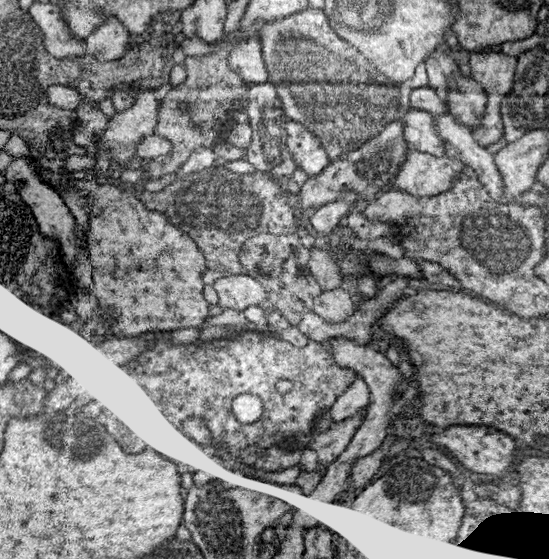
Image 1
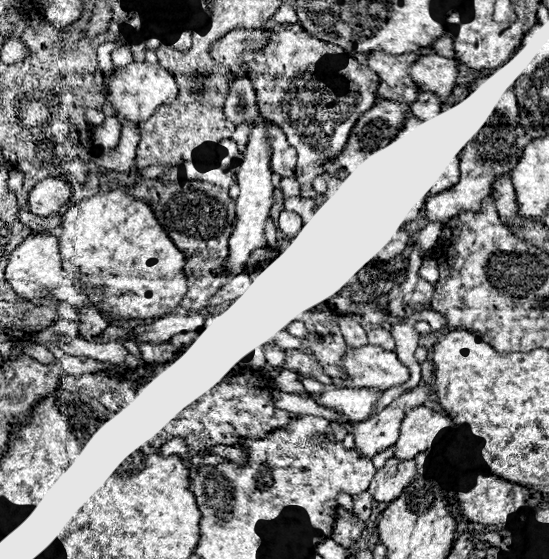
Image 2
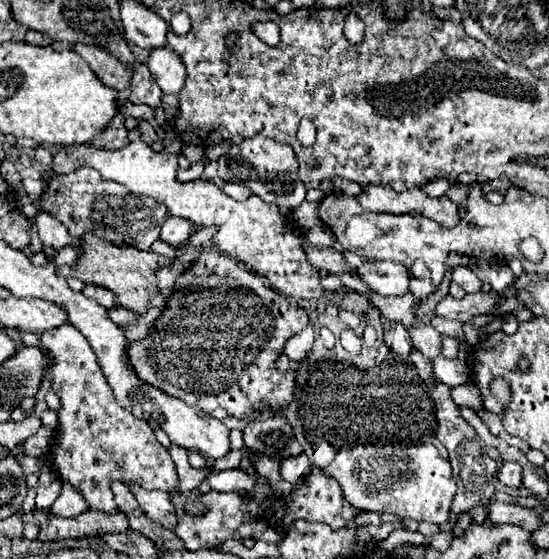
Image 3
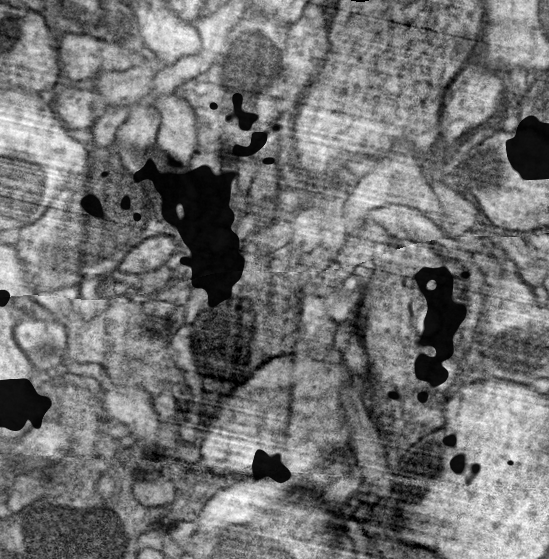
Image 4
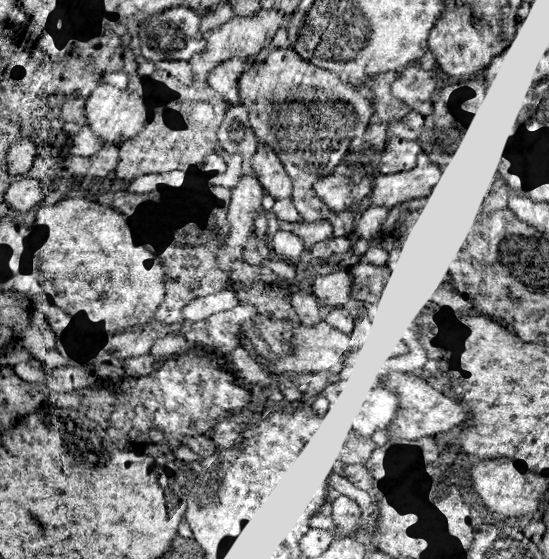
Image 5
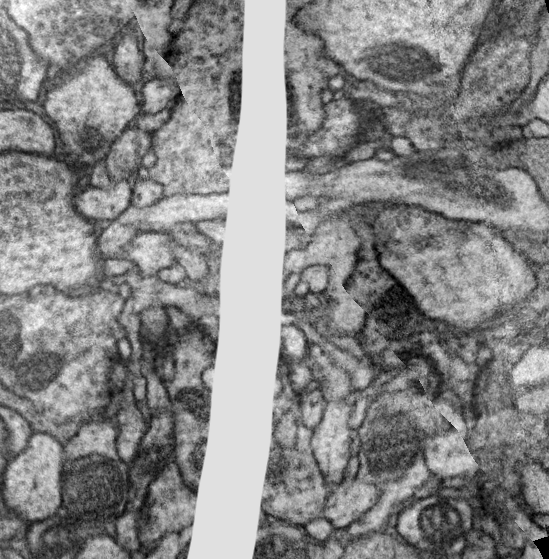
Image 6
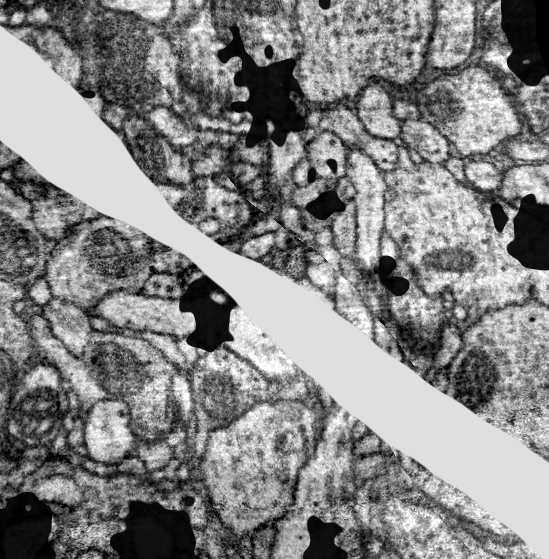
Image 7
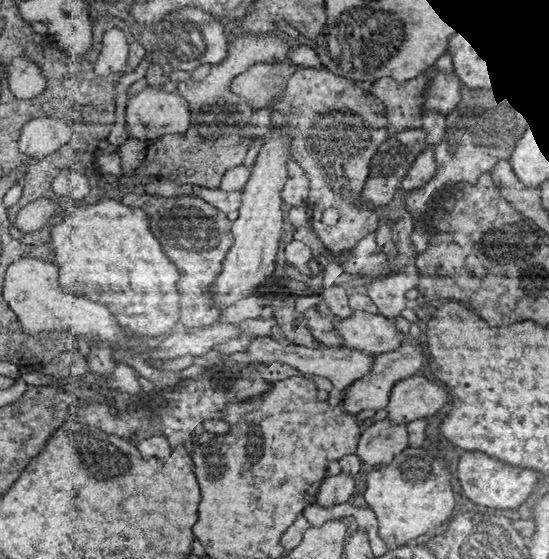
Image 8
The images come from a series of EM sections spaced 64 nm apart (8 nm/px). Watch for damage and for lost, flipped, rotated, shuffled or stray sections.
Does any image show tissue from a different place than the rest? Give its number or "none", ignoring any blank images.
3

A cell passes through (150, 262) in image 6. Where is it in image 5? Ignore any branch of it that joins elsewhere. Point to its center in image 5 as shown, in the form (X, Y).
(323, 350)

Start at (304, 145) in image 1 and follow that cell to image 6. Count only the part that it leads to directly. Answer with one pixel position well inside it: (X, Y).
(312, 405)

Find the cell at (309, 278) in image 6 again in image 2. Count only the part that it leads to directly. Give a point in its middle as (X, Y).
(241, 284)

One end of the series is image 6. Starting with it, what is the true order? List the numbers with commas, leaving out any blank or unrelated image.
6, 7, 8, 2, 5, 4, 1

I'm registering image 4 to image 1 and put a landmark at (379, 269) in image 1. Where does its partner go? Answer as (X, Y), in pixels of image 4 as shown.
(268, 186)

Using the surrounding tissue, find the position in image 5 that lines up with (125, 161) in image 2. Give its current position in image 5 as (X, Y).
(102, 168)

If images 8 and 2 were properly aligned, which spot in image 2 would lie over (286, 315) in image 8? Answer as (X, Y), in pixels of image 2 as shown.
(320, 329)

